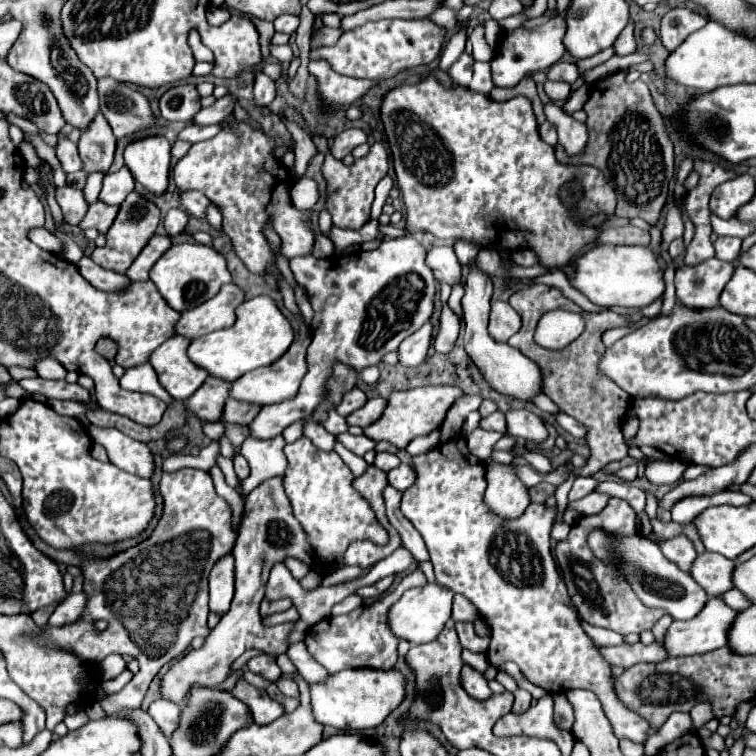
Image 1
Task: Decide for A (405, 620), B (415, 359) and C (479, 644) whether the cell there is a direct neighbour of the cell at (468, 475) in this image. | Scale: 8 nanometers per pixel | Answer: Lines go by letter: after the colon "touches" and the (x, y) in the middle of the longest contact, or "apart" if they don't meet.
A: touches (445, 586)
B: apart
C: touches (489, 644)

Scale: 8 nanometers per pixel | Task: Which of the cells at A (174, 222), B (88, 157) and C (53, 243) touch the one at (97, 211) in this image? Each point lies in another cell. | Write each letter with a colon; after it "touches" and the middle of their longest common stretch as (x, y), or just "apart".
A: apart
B: apart
C: apart

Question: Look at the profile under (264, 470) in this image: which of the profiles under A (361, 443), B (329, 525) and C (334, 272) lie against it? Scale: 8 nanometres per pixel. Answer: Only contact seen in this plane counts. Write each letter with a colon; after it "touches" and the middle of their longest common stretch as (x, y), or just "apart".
A: apart
B: touches (286, 460)
C: touches (264, 439)

